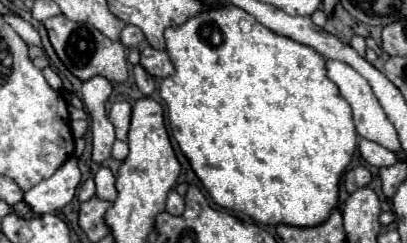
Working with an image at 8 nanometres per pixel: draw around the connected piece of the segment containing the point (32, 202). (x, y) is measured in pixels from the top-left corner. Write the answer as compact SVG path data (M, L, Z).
M71 157L49 179L43 179L35 187L31 187L25 193L25 203L35 213L55 213L75 197L79 181L81 171L77 157Z

